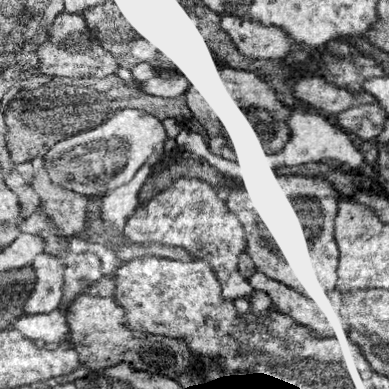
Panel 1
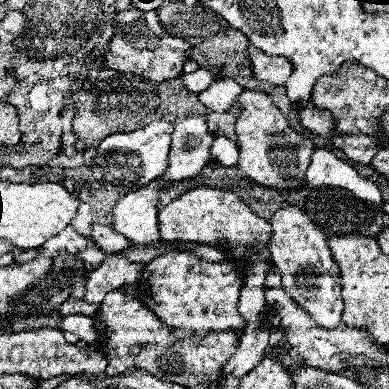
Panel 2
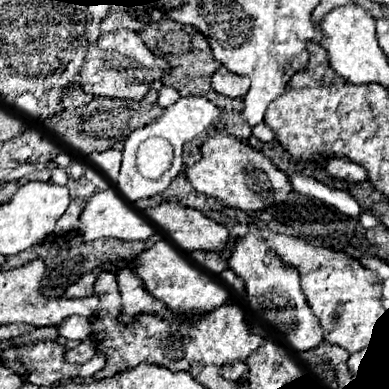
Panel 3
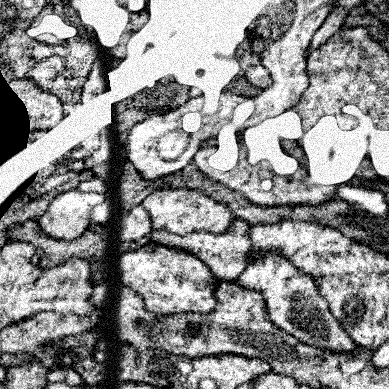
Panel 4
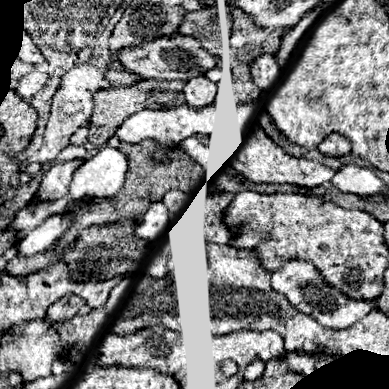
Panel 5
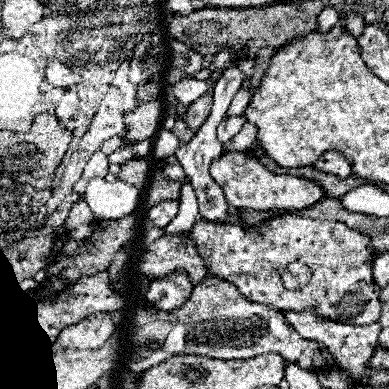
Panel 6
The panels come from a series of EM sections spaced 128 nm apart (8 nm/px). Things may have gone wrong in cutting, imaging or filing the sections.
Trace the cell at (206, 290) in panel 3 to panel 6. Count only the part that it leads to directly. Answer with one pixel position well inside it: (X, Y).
(168, 293)

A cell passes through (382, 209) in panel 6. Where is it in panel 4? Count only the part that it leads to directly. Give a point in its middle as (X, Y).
(371, 200)

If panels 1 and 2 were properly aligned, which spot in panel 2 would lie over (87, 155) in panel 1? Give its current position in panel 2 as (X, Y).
(126, 158)

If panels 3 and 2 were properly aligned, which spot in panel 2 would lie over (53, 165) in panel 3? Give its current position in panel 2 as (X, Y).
(64, 171)

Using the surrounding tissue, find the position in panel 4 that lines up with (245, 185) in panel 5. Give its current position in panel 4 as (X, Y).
(247, 216)

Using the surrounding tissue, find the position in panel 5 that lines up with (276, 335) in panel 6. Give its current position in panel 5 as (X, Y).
(268, 309)

